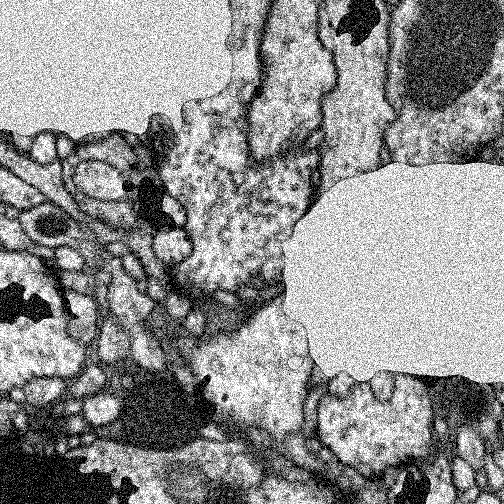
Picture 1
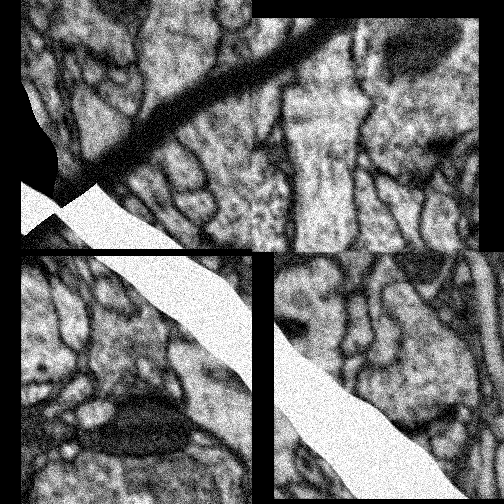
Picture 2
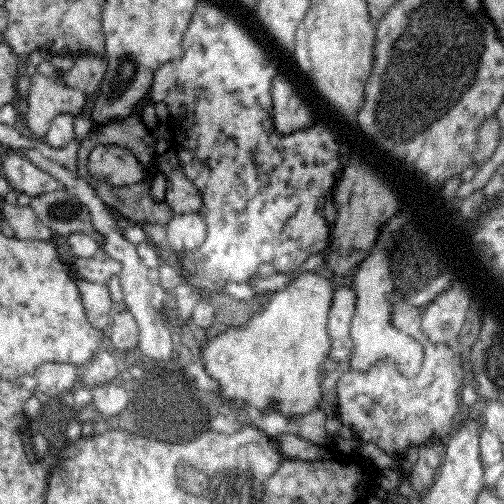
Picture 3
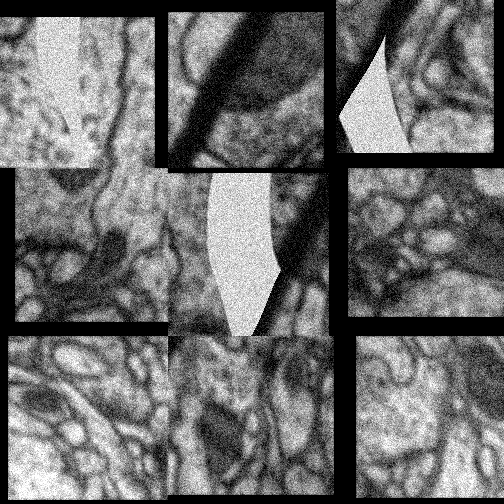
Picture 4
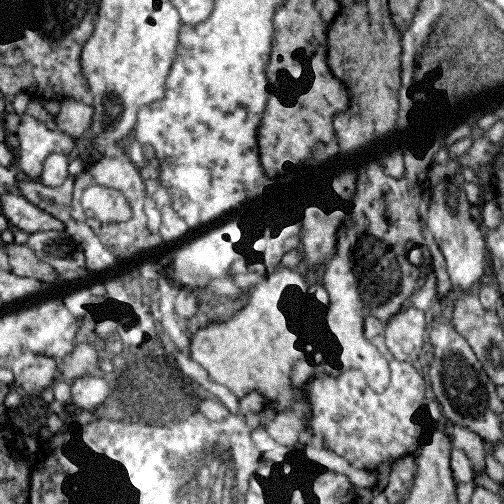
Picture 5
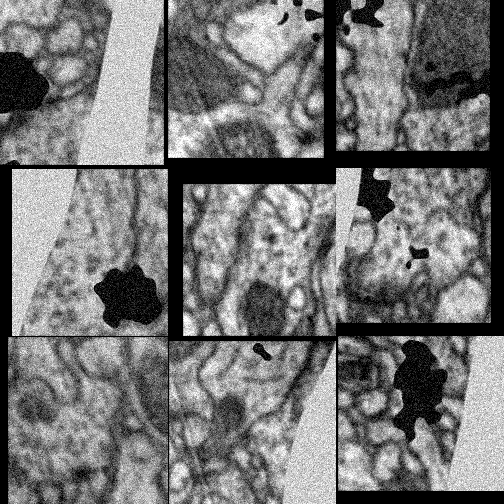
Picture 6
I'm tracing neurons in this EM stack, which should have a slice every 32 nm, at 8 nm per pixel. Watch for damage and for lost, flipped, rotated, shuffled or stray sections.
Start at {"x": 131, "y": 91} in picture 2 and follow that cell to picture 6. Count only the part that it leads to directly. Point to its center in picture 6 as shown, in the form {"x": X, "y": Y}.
{"x": 196, "y": 432}

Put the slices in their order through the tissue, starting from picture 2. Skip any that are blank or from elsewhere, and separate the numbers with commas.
2, 1, 3, 5, 4, 6

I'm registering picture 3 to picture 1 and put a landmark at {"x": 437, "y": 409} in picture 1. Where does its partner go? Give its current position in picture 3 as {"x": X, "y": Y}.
{"x": 468, "y": 379}

